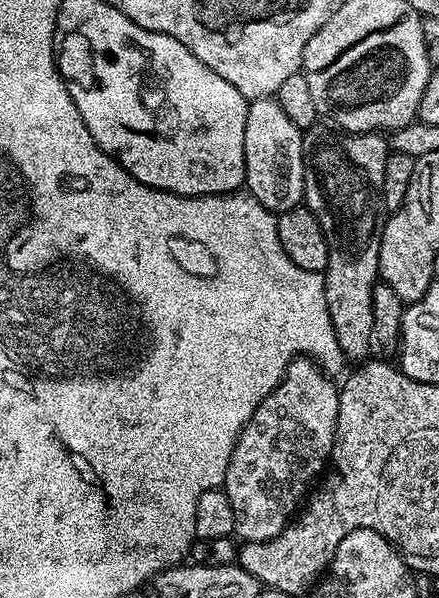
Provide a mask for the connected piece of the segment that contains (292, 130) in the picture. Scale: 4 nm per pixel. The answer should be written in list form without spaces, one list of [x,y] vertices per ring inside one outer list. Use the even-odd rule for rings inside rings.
[[[259,97],[251,102],[246,115],[246,143],[244,144],[246,155],[246,175],[244,185],[247,192],[252,194],[262,207],[266,207],[277,215],[290,211],[294,206],[301,204],[304,199],[304,133],[290,118],[286,111],[282,111],[280,104],[272,97]]]

